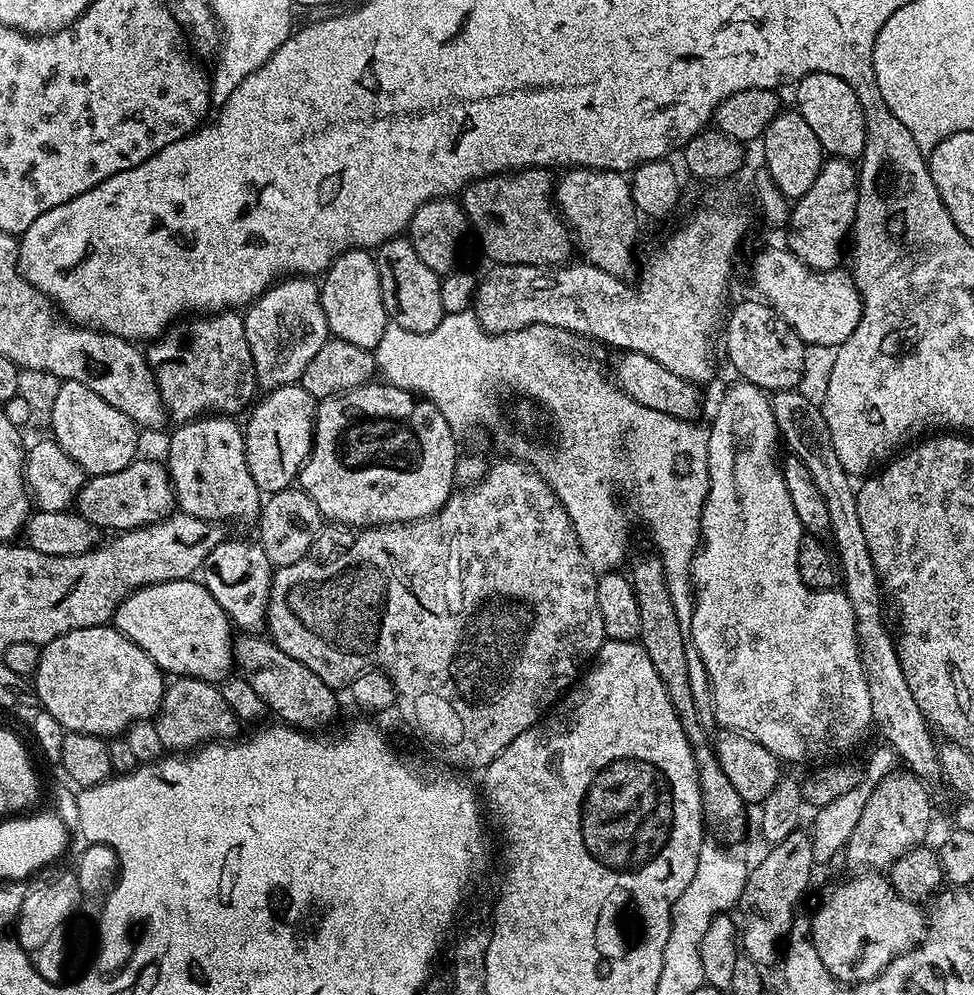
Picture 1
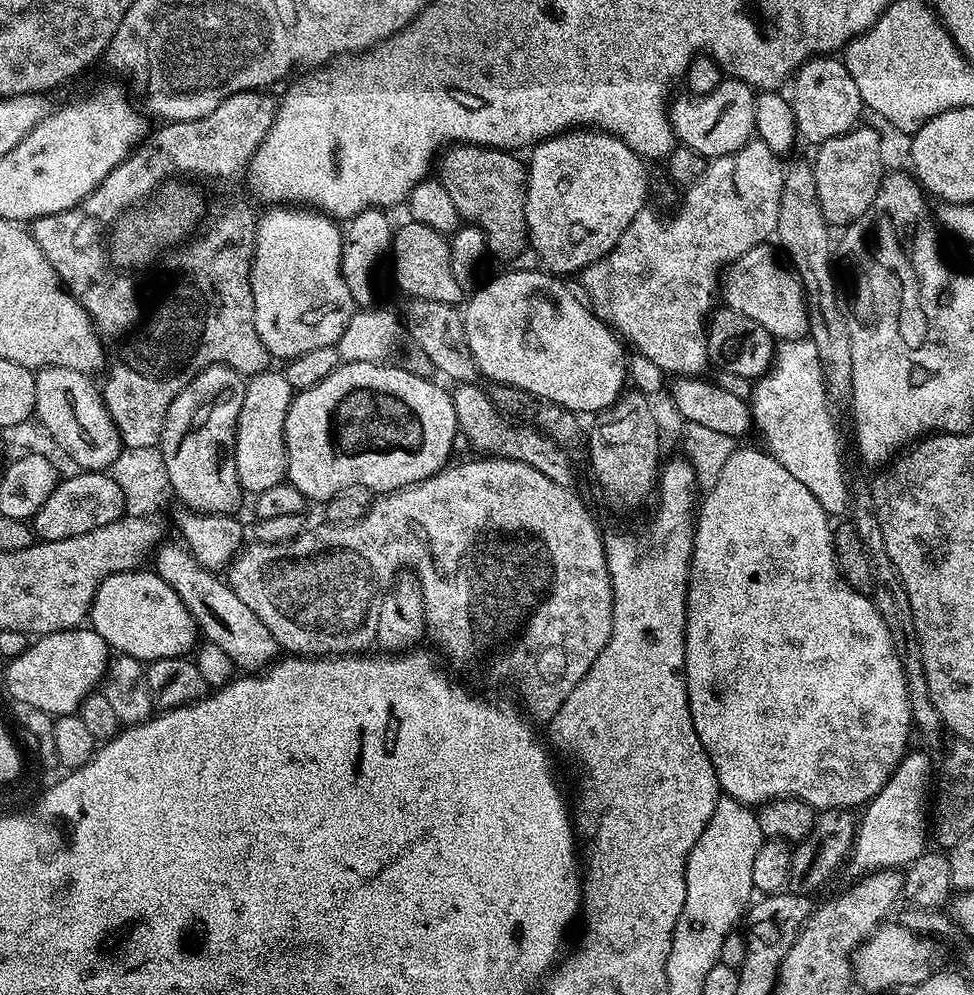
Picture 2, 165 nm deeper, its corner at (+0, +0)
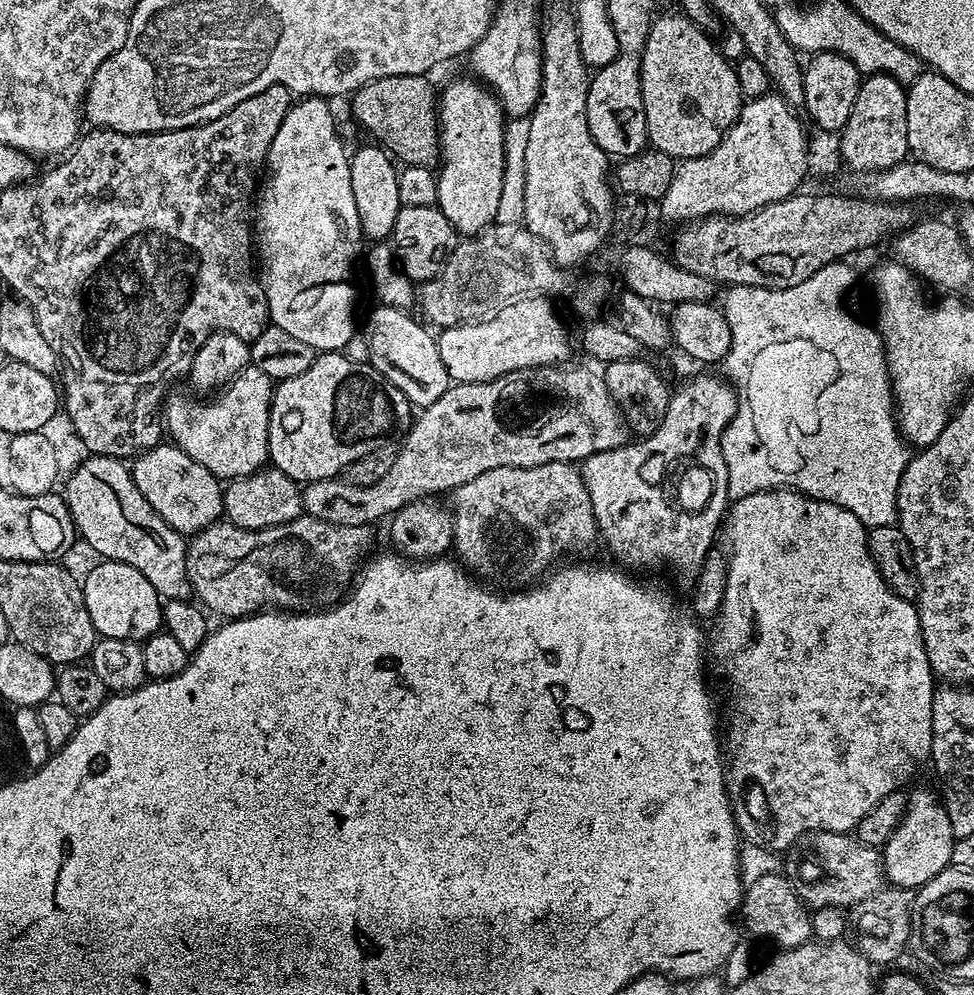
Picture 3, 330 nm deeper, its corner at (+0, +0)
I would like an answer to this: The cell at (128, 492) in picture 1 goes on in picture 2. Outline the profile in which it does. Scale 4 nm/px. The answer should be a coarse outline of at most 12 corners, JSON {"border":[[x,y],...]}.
{"border":[[105,471],[57,483],[30,521],[41,541],[90,534],[125,515]]}

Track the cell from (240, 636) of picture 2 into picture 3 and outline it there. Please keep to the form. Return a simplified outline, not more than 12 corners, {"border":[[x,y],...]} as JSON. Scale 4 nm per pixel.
{"border":[[123,459],[63,482],[79,539],[164,600],[193,595],[185,537]]}

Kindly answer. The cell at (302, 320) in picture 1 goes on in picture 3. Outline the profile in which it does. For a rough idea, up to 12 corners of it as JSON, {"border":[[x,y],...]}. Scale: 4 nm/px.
{"border":[[327,99],[282,118],[254,248],[271,323],[357,331],[362,233]]}

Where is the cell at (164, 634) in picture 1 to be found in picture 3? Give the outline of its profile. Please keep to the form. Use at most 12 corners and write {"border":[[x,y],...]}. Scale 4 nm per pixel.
{"border":[[117,560],[83,577],[103,638],[143,642],[161,631],[162,597]]}

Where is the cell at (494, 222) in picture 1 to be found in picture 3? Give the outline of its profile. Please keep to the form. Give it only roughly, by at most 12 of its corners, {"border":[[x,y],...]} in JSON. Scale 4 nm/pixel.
{"border":[[427,75],[351,93],[352,116],[401,165],[440,160]]}

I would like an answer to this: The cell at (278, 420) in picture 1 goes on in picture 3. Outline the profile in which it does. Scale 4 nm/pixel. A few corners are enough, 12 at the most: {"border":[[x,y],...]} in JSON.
{"border":[[246,367],[209,404],[169,395],[171,443],[217,480],[269,463],[273,380]]}

